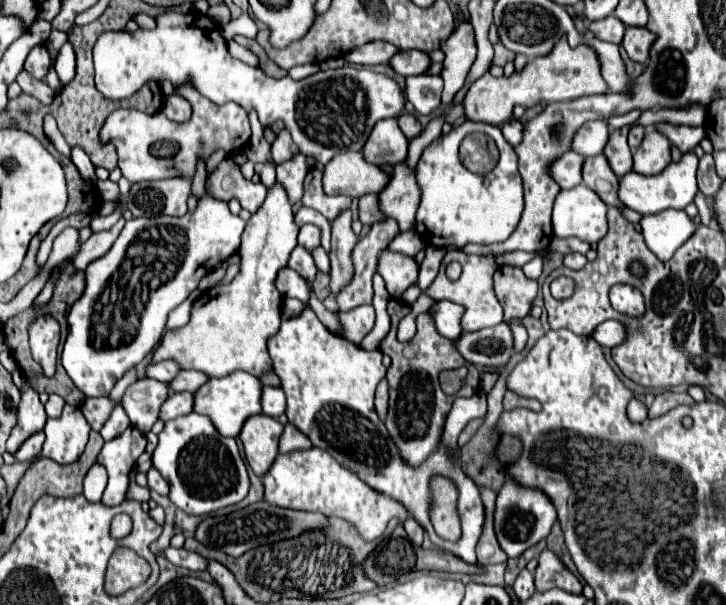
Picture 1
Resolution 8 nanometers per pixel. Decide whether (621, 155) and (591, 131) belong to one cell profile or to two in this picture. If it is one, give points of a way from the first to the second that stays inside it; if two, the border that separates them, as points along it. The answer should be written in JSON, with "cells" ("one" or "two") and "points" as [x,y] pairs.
{"cells":"two","points":[[604,155],[605,145],[608,144],[611,130]]}

